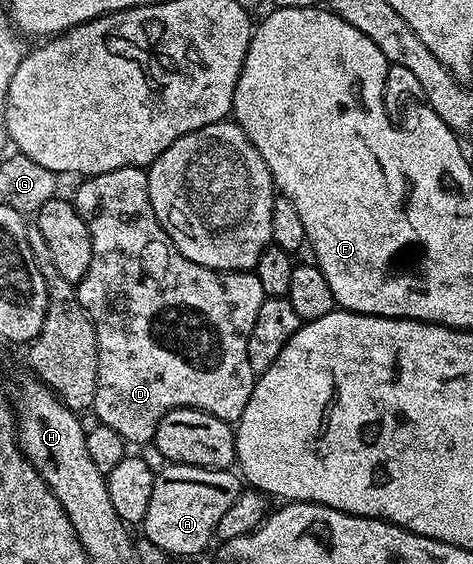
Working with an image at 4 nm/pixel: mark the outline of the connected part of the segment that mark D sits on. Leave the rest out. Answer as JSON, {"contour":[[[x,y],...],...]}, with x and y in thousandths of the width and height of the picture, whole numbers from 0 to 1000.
{"contour":[[[302,300],[237,301],[228,309],[175,317],[167,326],[173,328],[159,337],[156,348],[152,346],[152,358],[178,387],[186,415],[195,415],[195,472],[186,472],[186,486],[178,486],[178,493],[161,509],[169,535],[195,564],[203,585],[207,683],[195,730],[197,736],[207,736],[205,750],[245,762],[245,770],[254,770],[254,777],[262,777],[268,789],[302,791],[323,782],[326,759],[340,738],[355,734],[368,723],[419,723],[425,730],[438,730],[467,745],[501,748],[507,734],[516,734],[516,720],[533,699],[541,672],[533,649],[524,649],[524,592],[533,592],[533,578],[541,578],[541,557],[550,557],[550,543],[564,528],[558,507],[550,507],[550,493],[539,489],[535,480],[471,482],[463,488],[446,475],[433,475],[389,457],[389,450],[372,443],[364,422],[355,422],[347,401],[338,401],[330,372],[321,372],[321,358],[313,351],[313,316]]]}

